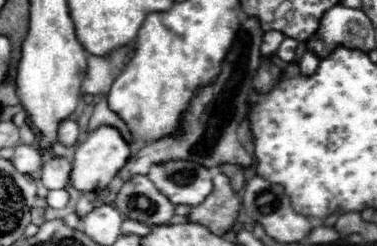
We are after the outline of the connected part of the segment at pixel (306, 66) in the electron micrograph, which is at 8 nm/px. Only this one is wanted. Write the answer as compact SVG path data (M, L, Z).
M305 53L303 59L299 61L301 75L303 75L303 77L309 77L309 73L315 73L315 71L317 71L317 65L319 65L319 59L317 59L313 53Z

